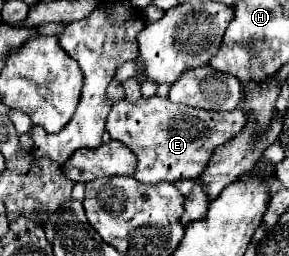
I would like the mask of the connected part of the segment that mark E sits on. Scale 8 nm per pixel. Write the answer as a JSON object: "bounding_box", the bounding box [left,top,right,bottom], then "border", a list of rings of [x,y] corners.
{"bounding_box":[106,97,246,183],"border":[[[150,97],[150,99],[138,99],[138,103],[126,103],[124,99],[116,101],[112,105],[112,111],[108,115],[106,121],[106,131],[110,133],[112,139],[124,143],[134,155],[136,155],[136,171],[134,171],[134,179],[138,179],[140,183],[176,183],[180,179],[198,179],[198,175],[206,169],[210,155],[214,153],[216,147],[224,145],[226,141],[230,141],[232,137],[236,137],[246,125],[244,113],[242,111],[202,111],[202,109],[194,109],[188,105],[176,105],[170,103],[168,97]]]}

